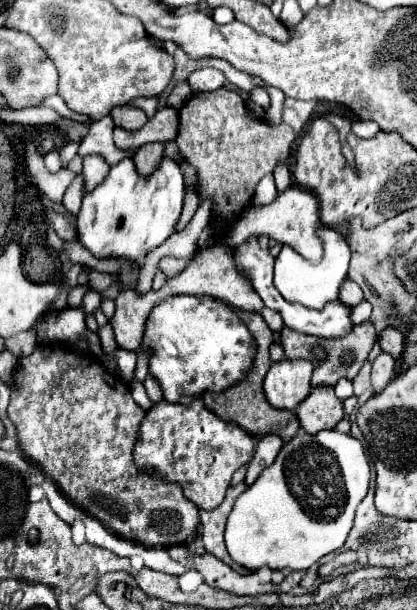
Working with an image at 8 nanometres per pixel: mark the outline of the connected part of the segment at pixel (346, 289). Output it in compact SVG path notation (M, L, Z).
M346 279L340 287L340 301L346 305L358 305L364 299L364 293L360 291L360 287L356 283L352 283L352 279Z

